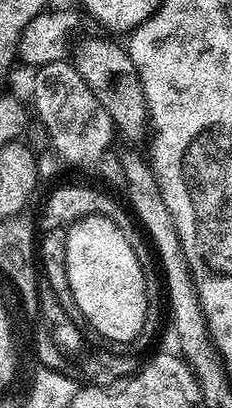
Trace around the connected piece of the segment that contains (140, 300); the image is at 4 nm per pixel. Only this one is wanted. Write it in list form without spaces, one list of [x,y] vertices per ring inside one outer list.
[[[93,215],[71,223],[67,232],[68,285],[80,313],[88,317],[96,330],[112,341],[132,341],[144,330],[146,310],[152,307],[146,298],[146,278],[140,261],[128,245],[128,237],[108,221],[108,217]]]

